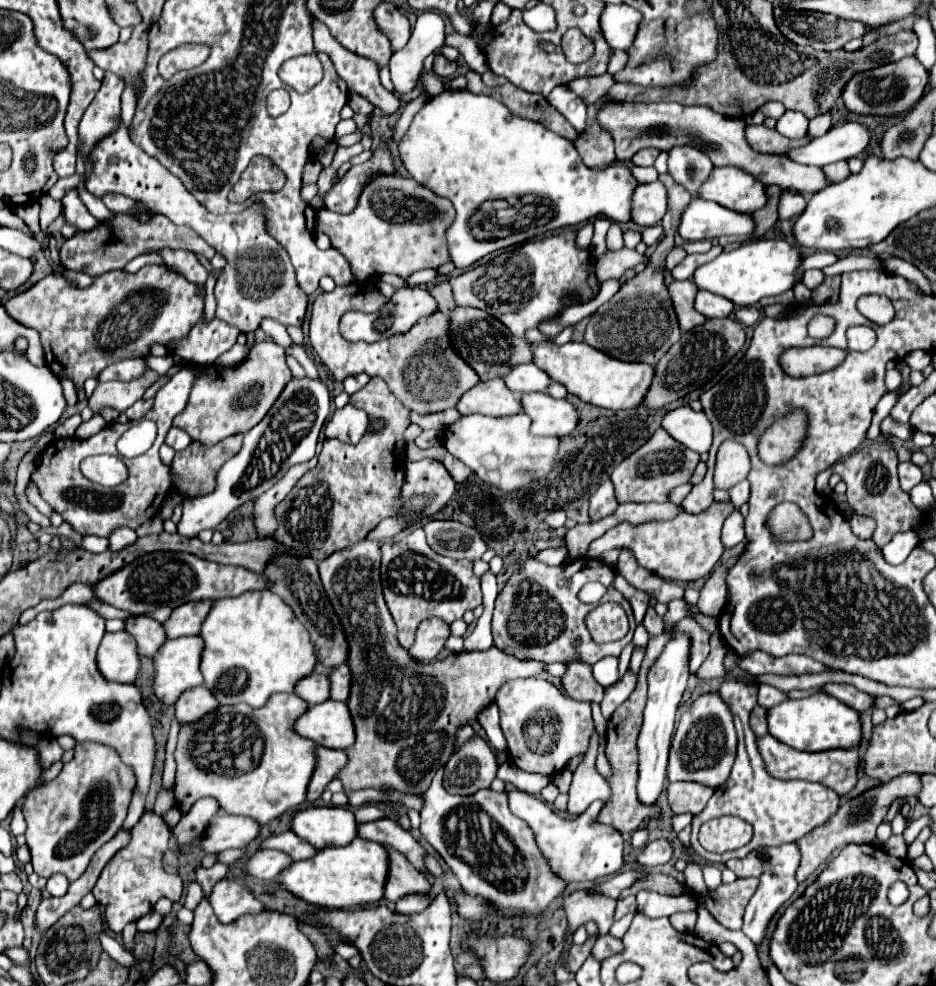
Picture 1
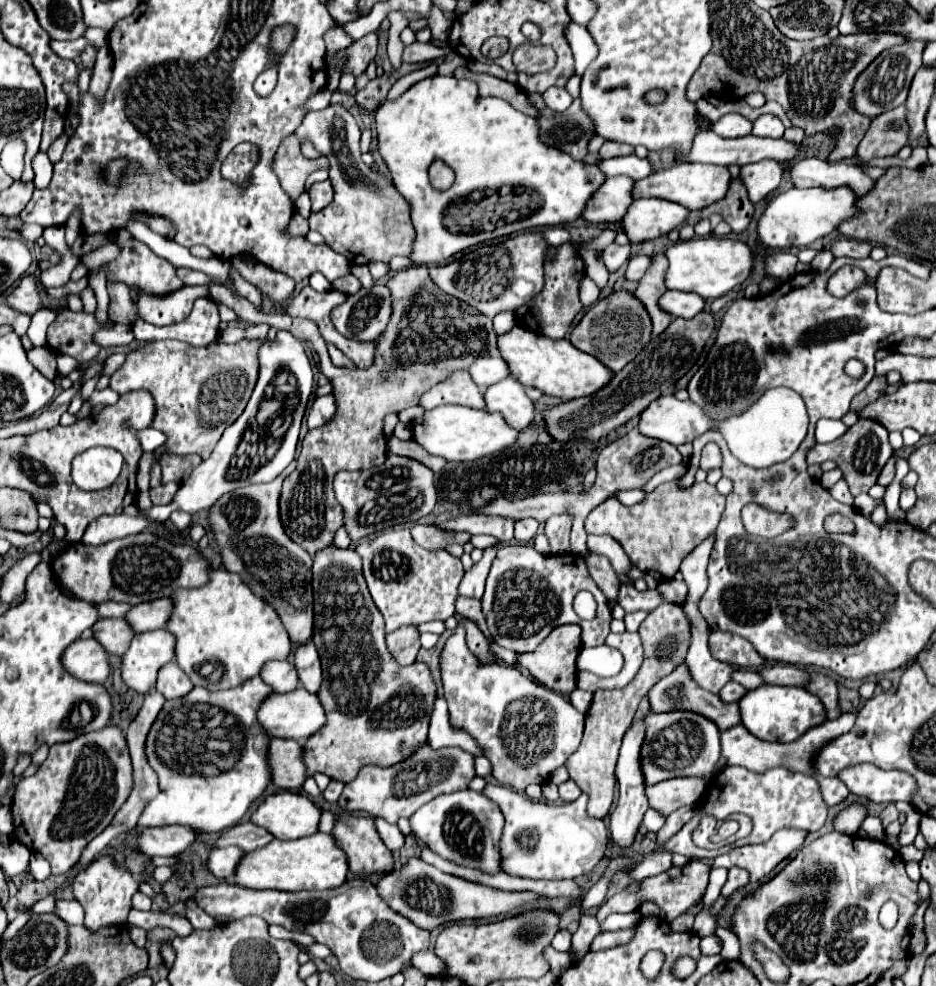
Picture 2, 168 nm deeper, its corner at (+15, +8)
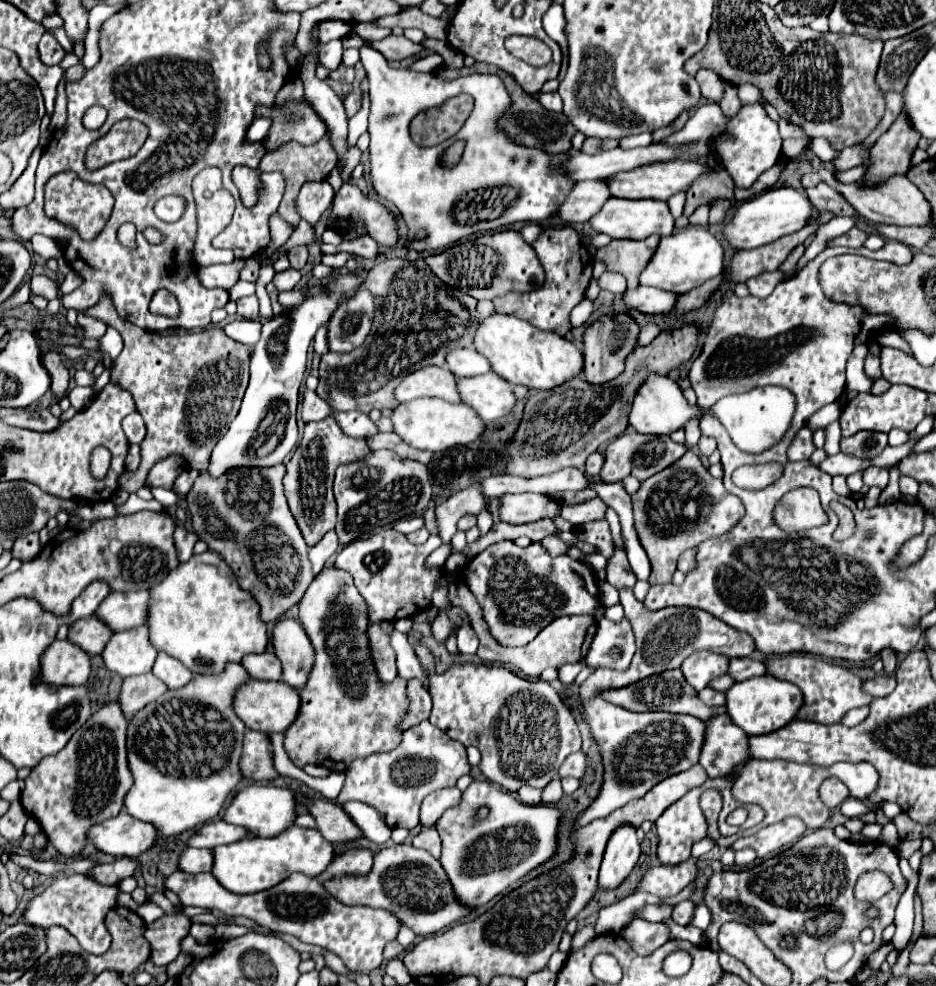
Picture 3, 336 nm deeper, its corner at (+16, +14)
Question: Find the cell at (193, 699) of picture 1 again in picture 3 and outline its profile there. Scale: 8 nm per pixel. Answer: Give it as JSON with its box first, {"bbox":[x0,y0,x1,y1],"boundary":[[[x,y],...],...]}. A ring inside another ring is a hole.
{"bbox":[152,653,192,689],"boundary":[[[158,653],[152,673],[158,679],[162,679],[168,685],[168,689],[180,689],[188,681],[192,681],[192,673],[188,673],[188,669],[180,661],[176,661],[174,657],[168,657],[166,653]]]}

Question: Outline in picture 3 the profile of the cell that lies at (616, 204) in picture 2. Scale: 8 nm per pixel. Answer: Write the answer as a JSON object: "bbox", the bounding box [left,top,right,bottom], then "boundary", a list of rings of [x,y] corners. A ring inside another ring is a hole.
{"bbox":[558,179,612,223],"boundary":[[[604,179],[578,181],[568,195],[568,201],[564,201],[564,205],[558,209],[558,215],[566,223],[586,223],[602,209],[610,197],[612,193]]]}

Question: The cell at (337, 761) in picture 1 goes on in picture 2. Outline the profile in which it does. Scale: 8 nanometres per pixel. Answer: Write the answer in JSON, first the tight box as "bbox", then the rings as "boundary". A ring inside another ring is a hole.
{"bbox":[269,739,305,791],"boundary":[[[271,739],[269,743],[269,771],[273,785],[287,791],[301,789],[305,781],[303,747],[293,739]]]}

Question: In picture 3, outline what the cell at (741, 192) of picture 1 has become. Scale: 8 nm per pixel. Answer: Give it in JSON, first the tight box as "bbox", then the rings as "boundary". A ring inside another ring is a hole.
{"bbox":[608,161,712,201],"boundary":[[[664,161],[660,165],[646,165],[644,169],[632,169],[628,173],[616,173],[616,177],[608,179],[608,185],[612,189],[612,197],[622,199],[660,199],[668,201],[676,193],[686,193],[694,181],[698,181],[702,175],[708,175],[712,169],[706,163],[694,163],[694,161]]]}

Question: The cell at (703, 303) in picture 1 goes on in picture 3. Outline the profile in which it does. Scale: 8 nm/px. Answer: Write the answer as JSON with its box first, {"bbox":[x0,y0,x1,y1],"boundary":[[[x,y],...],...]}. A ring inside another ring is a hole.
{"bbox":[624,287,678,313],"boundary":[[[638,287],[634,291],[624,293],[624,301],[628,307],[634,307],[642,313],[670,313],[676,305],[678,295],[664,289],[654,287]]]}

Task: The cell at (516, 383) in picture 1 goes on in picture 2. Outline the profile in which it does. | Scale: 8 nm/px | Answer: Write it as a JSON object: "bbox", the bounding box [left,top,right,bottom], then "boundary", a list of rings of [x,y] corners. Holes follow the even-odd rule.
{"bbox":[467,357,509,389],"boundary":[[[479,357],[467,371],[481,389],[509,377],[509,367],[501,357]]]}

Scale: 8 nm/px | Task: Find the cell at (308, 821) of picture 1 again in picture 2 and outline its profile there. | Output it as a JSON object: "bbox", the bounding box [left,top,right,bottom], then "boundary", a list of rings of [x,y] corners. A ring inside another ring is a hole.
{"bbox":[251,791,321,839],"boundary":[[[281,791],[265,797],[251,815],[251,823],[269,831],[275,839],[299,839],[317,831],[321,809],[309,797]]]}

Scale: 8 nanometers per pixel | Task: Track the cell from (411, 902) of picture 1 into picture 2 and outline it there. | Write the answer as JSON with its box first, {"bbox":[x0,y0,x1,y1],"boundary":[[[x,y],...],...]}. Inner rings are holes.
{"bbox":[377,857,539,931],"boundary":[[[411,857],[405,865],[393,869],[391,873],[381,875],[377,883],[377,891],[381,899],[399,915],[407,917],[411,923],[417,927],[423,927],[427,931],[433,931],[439,925],[461,921],[461,919],[485,919],[493,917],[505,911],[511,911],[513,907],[519,907],[523,903],[539,899],[539,895],[523,891],[523,893],[507,893],[507,891],[497,891],[479,883],[465,881],[455,875],[447,875],[439,871],[437,867]]]}

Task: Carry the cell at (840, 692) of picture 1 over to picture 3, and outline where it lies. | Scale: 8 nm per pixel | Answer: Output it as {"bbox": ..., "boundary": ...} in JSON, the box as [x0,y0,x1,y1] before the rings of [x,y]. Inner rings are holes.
{"bbox":[728,657,768,681],"boundary":[[[746,657],[746,659],[732,659],[732,665],[730,665],[728,673],[730,673],[732,677],[736,677],[736,681],[744,681],[744,679],[750,679],[750,677],[766,675],[768,669],[766,669],[764,661]]]}

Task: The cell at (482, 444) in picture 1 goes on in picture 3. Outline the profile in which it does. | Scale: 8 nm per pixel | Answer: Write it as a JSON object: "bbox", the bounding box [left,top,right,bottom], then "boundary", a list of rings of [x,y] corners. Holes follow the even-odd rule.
{"bbox":[392,399,486,451],"boundary":[[[416,399],[400,403],[392,413],[394,431],[408,441],[408,445],[424,451],[444,451],[454,445],[468,445],[480,439],[486,431],[486,423],[466,403],[448,403],[444,399]]]}

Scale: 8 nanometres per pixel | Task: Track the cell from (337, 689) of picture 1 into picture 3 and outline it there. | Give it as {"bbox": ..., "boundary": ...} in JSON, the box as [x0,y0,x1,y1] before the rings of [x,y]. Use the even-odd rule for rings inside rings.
{"bbox":[272,617,314,689],"boundary":[[[292,617],[280,619],[272,631],[272,645],[284,665],[282,681],[302,689],[314,667],[314,649],[304,627]]]}

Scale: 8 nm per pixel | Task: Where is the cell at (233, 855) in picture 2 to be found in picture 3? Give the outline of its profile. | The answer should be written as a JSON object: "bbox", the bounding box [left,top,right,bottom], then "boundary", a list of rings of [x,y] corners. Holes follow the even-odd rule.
{"bbox":[180,849,212,873],"boundary":[[[186,849],[180,857],[180,871],[186,873],[202,873],[212,871],[212,849]]]}

